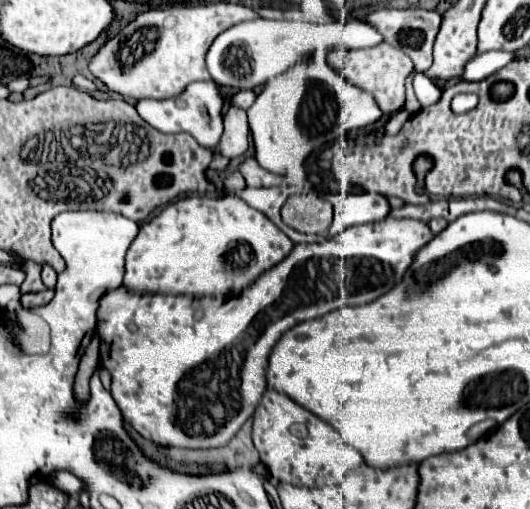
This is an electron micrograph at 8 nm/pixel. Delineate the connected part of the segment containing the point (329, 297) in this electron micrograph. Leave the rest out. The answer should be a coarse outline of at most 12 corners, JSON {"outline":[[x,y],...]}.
{"outline":[[392,219],[292,253],[238,299],[106,293],[122,417],[226,445],[294,325],[390,291],[432,239]]}

